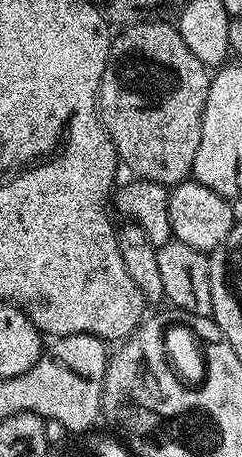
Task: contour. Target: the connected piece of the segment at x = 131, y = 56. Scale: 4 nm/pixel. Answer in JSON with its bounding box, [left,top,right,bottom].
[99,21,210,189]

